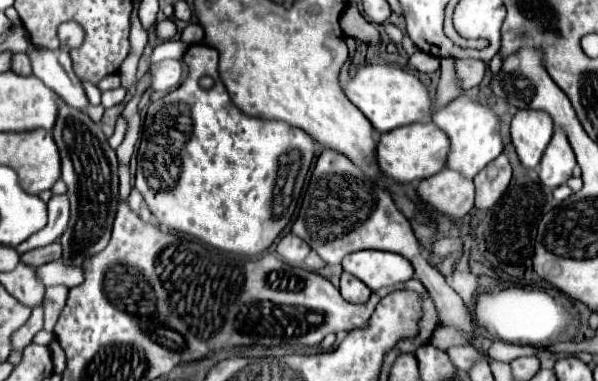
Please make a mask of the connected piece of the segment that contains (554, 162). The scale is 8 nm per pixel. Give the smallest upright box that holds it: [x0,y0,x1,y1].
[539,128,577,188]

